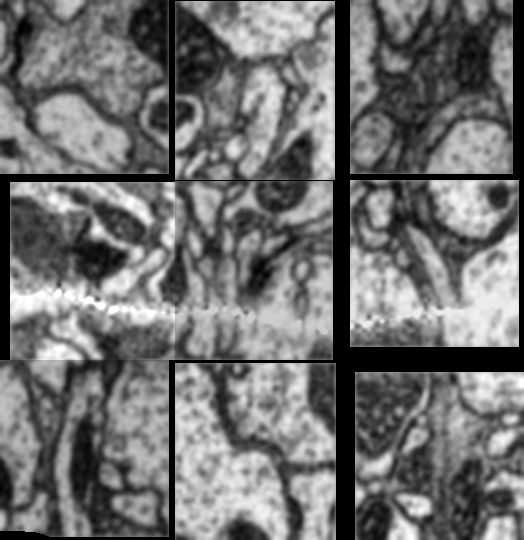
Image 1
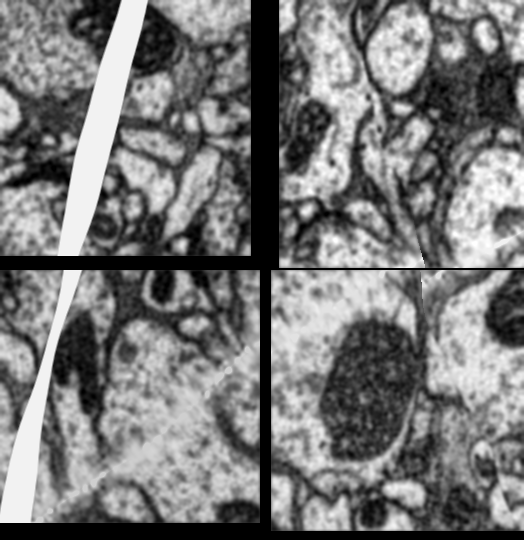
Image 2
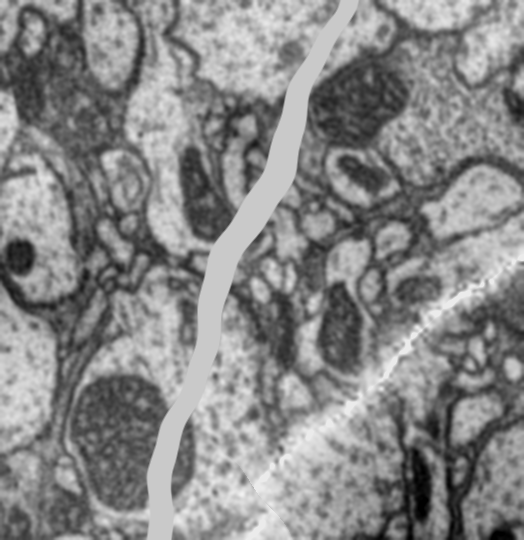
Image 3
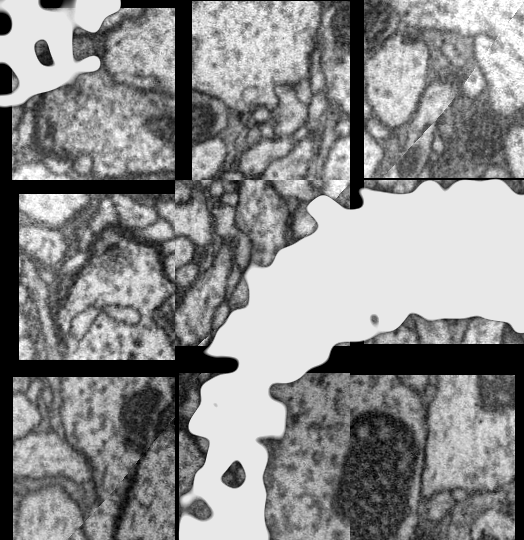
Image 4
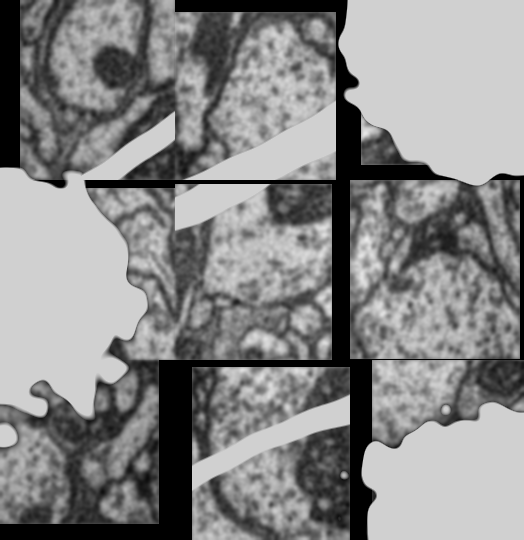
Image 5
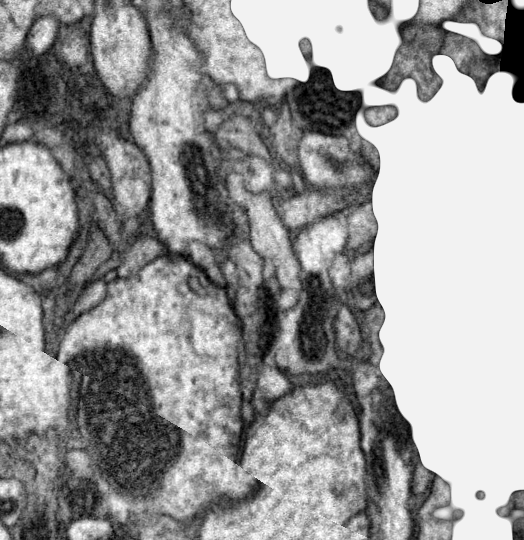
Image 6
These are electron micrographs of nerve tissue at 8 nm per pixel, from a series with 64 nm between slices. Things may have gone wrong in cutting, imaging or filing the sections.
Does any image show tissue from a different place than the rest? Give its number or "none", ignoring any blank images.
none

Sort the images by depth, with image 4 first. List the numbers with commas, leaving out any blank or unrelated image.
4, 5, 2, 6, 3, 1

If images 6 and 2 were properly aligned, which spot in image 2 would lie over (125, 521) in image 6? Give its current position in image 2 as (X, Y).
(369, 478)

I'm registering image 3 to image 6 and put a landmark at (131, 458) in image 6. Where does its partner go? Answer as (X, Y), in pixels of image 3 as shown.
(119, 475)

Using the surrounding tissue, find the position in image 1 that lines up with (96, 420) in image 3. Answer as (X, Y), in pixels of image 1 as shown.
(403, 377)

